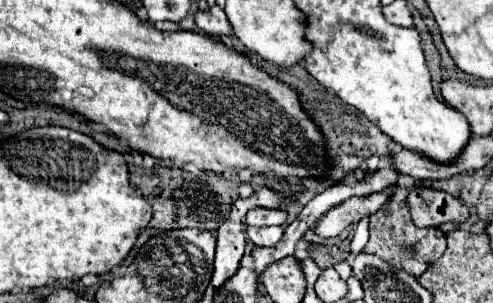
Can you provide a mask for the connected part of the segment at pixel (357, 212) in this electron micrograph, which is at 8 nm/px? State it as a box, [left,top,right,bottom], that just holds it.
[313,188,393,238]

